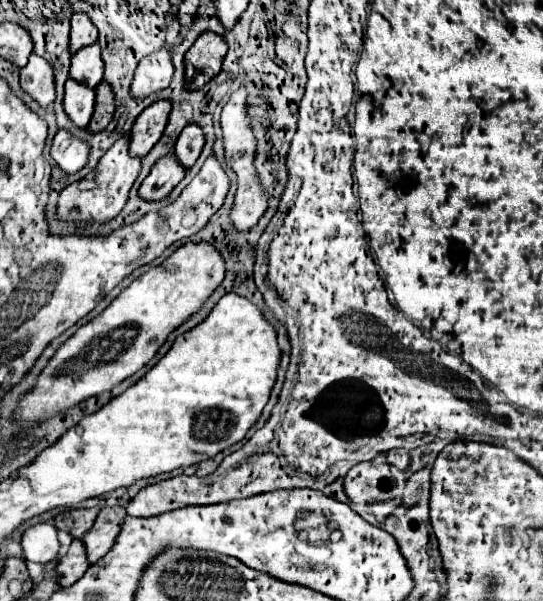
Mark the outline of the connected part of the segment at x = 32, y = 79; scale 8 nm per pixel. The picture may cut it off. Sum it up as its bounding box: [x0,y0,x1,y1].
[21,55,55,107]

